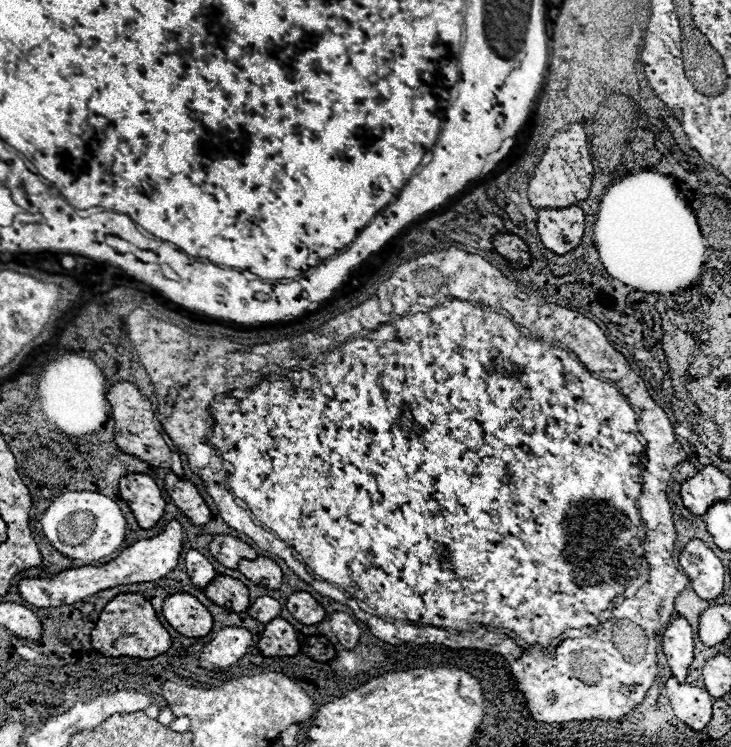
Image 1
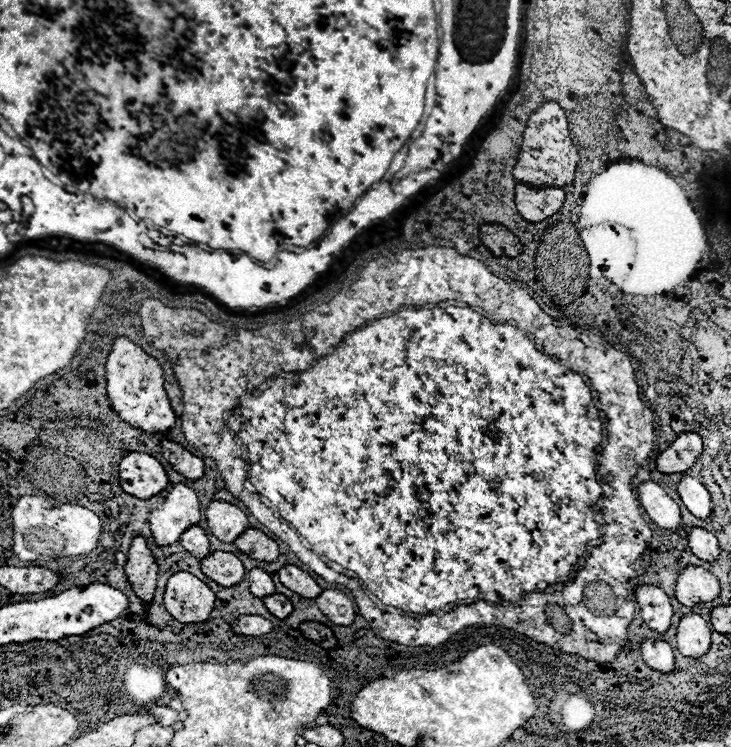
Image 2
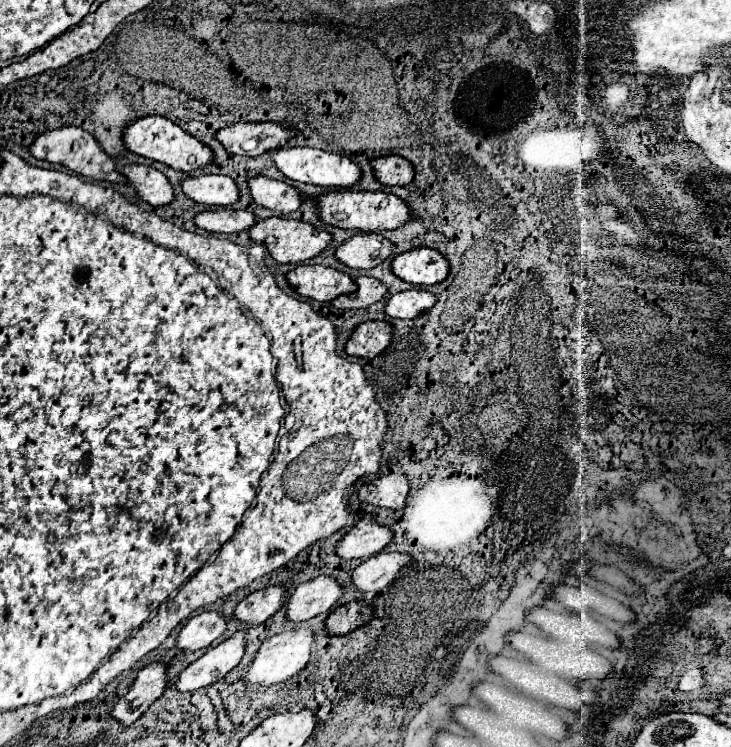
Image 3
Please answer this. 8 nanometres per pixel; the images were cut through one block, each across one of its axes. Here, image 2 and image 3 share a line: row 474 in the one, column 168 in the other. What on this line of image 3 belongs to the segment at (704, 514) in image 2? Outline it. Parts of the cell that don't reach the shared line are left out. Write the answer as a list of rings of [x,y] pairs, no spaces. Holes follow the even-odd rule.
[[[240,630],[226,642],[210,648],[196,662],[188,664],[178,674],[178,678],[168,684],[168,688],[174,688],[178,692],[194,692],[218,682],[240,662],[244,654],[244,642],[246,642],[244,638],[246,638],[246,632]]]

